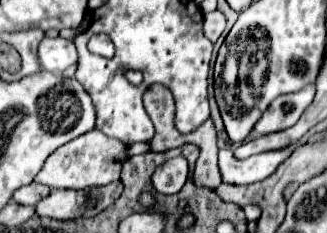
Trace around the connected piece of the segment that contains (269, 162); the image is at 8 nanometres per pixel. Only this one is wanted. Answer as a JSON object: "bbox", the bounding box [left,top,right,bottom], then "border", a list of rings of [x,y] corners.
{"bbox":[219,139,303,185],"border":[[[303,139],[291,147],[285,147],[279,151],[267,151],[261,155],[251,155],[241,161],[237,161],[237,157],[229,155],[229,151],[223,149],[223,151],[219,151],[221,179],[223,179],[223,183],[231,183],[231,185],[249,185],[255,181],[263,181],[265,177],[275,173],[275,169],[281,165],[281,161],[285,161],[285,157],[289,157],[293,153],[293,149],[301,143],[303,143]]]}

